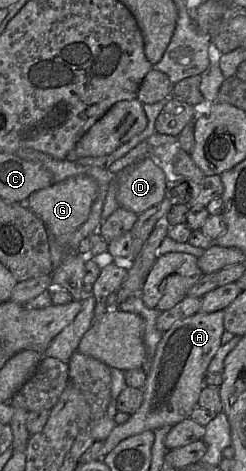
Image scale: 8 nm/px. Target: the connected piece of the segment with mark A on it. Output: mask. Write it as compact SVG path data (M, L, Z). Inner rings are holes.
M224 310L197 312L177 321L162 334L143 387L143 402L129 419L114 427L103 442L102 455L108 454L122 440L147 430L173 426L190 415L198 406L201 391L206 386L208 366L222 345Z

